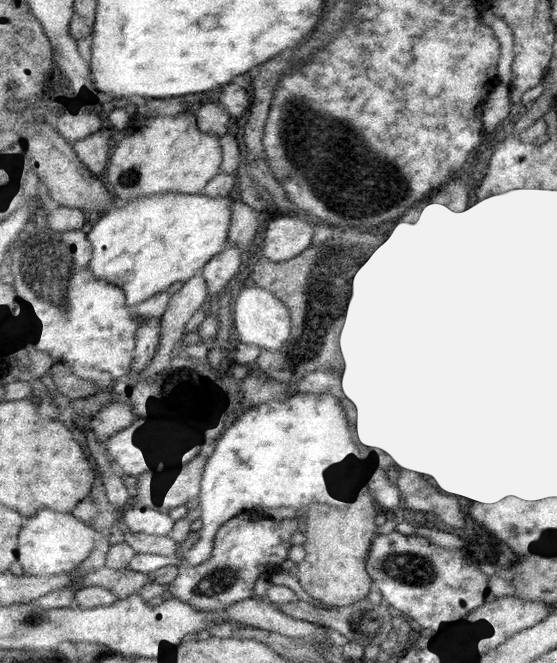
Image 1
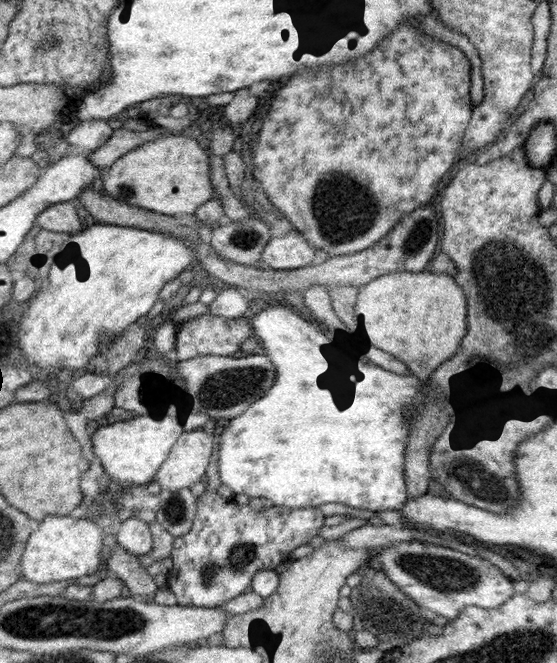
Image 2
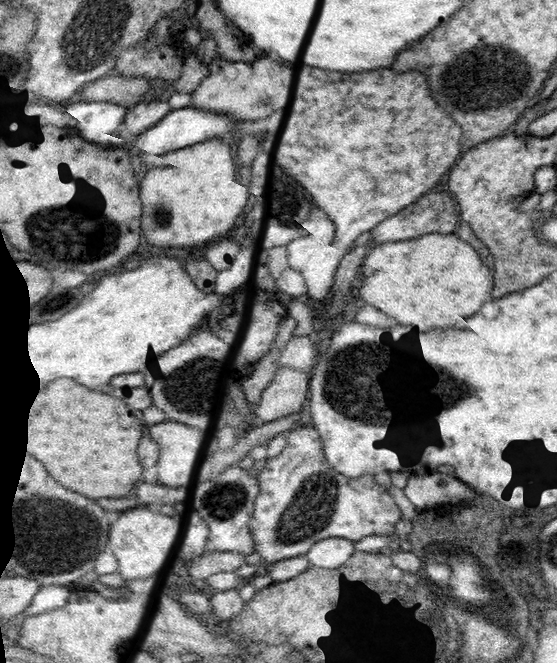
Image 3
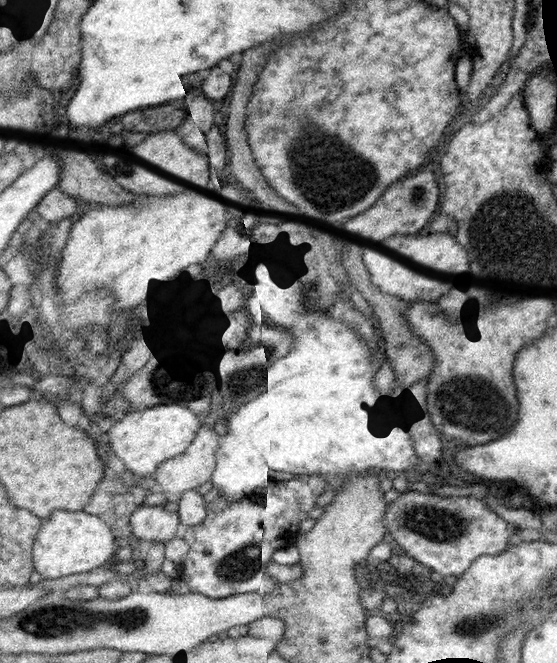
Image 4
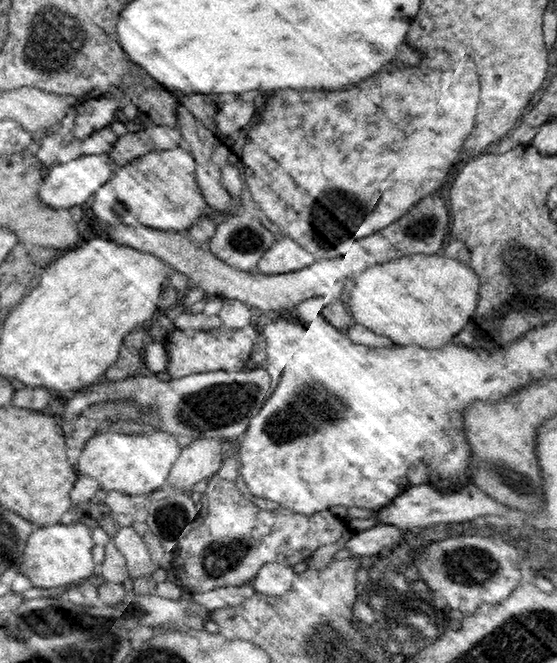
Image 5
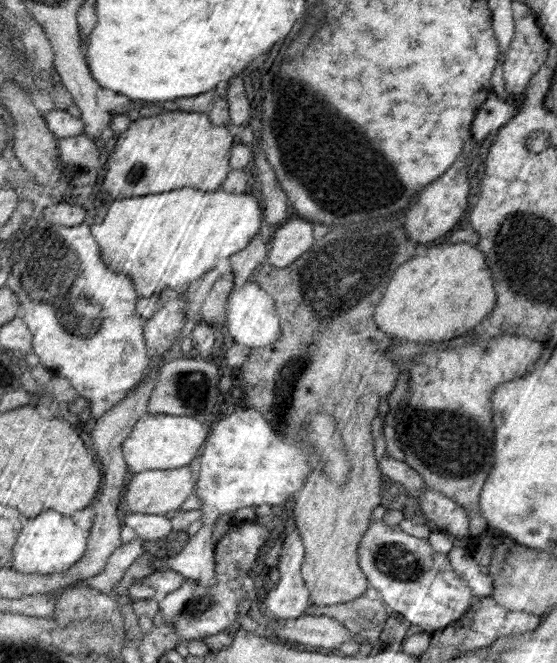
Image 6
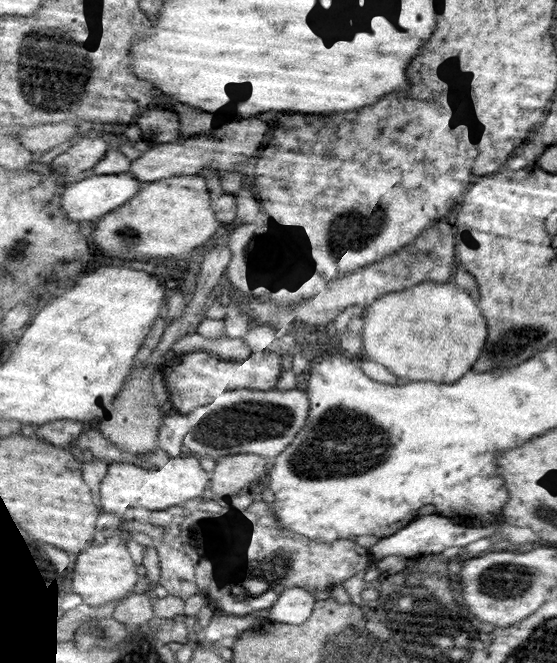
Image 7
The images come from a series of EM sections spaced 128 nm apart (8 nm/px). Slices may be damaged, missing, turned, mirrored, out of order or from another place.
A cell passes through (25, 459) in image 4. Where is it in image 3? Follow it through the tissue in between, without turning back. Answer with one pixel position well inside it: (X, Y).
(83, 436)

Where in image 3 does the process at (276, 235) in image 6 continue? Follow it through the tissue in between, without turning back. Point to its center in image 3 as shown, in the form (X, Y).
(316, 254)

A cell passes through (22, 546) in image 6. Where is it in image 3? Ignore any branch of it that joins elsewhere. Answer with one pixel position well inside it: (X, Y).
(143, 542)

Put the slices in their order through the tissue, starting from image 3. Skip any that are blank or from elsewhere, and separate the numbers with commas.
3, 7, 5, 2, 4, 1, 6

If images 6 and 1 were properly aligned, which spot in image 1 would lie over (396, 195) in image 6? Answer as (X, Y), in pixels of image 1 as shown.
(404, 191)

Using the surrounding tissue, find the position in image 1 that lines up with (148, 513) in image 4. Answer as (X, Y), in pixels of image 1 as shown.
(137, 518)

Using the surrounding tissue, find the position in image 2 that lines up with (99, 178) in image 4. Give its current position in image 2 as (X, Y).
(103, 194)

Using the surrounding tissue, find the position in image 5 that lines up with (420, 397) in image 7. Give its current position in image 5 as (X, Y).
(399, 356)

